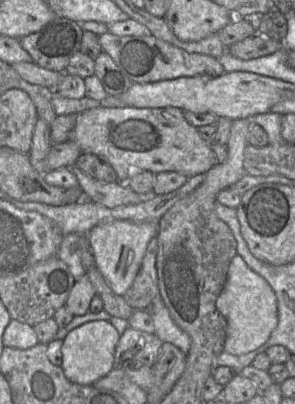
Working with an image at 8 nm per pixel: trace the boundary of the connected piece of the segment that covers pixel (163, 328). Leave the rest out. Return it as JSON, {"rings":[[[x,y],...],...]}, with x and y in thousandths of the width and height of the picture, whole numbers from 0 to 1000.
{"rings":[[[542,733],[515,745],[498,770],[519,792],[536,837],[549,847],[583,849],[634,879],[647,859],[647,837],[590,797]]]}

